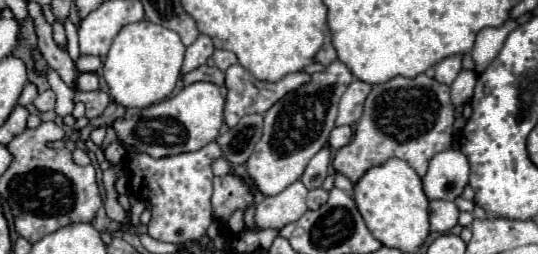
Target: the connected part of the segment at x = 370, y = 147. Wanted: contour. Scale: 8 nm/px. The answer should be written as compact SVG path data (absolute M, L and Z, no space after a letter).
M426 74L416 78L392 78L386 84L372 86L364 102L364 114L356 122L354 136L336 152L332 166L352 182L358 182L366 170L380 166L390 158L400 158L408 162L418 176L424 176L430 160L452 146L452 122L454 106L450 102L448 86L438 84Z

